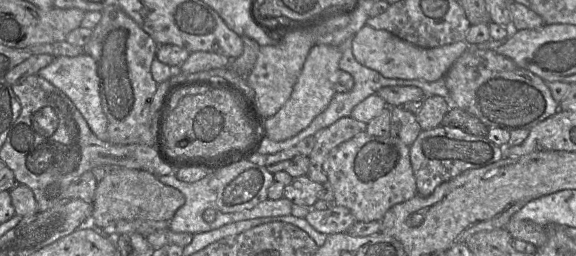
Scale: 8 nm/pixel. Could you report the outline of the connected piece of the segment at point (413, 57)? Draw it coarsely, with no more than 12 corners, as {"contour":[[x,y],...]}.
{"contour":[[363,26],[353,56],[385,78],[434,82],[469,46],[422,48]]}

